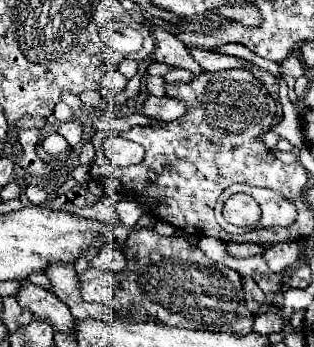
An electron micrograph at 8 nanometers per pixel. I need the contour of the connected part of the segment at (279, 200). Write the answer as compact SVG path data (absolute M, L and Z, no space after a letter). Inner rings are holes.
M231 185L227 187L221 197L217 199L217 205L215 205L215 217L219 221L219 225L231 233L231 235L241 235L241 233L247 233L247 231L253 231L257 227L289 227L293 221L295 221L295 215L297 215L297 209L293 203L289 203L285 197L281 197L277 191L271 191L271 189L261 189L261 187L251 187L251 185ZM235 193L247 193L251 195L259 207L261 207L261 219L247 227L247 229L241 229L241 227L235 227L231 223L225 221L223 217L223 203L235 195Z

